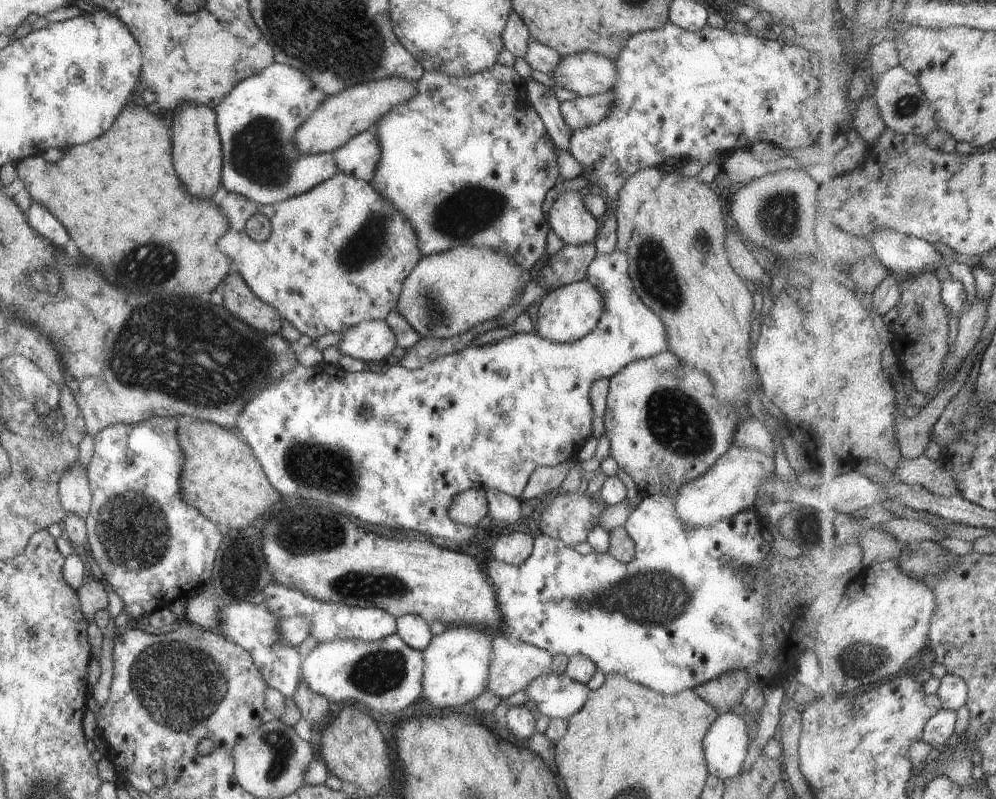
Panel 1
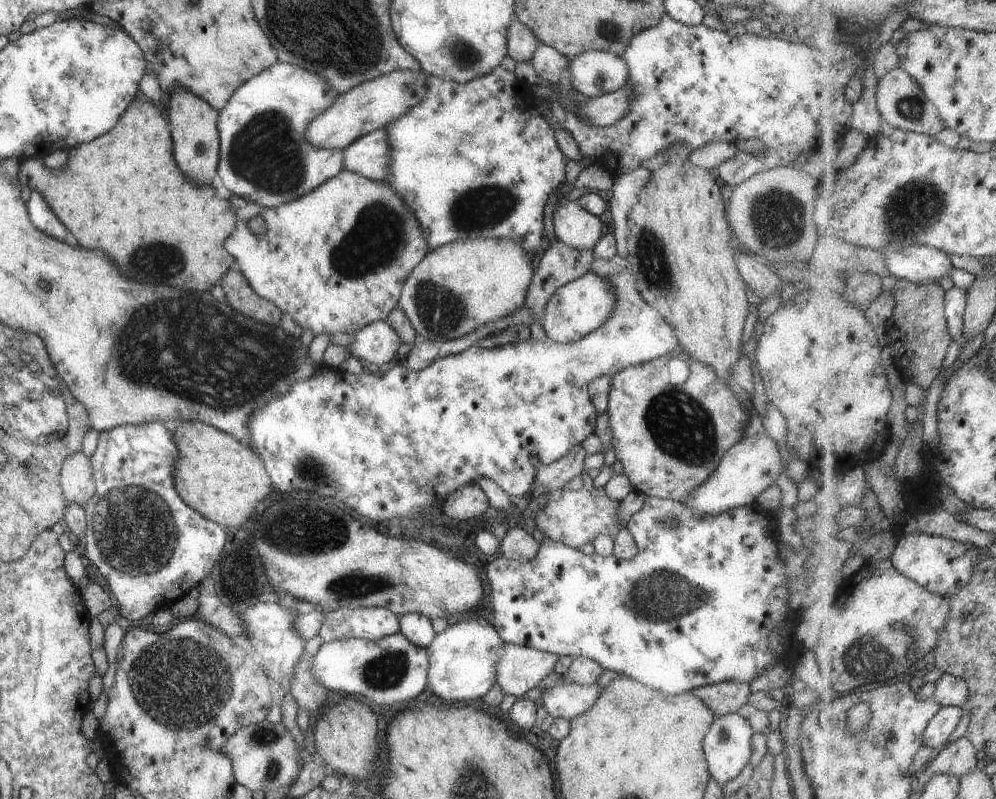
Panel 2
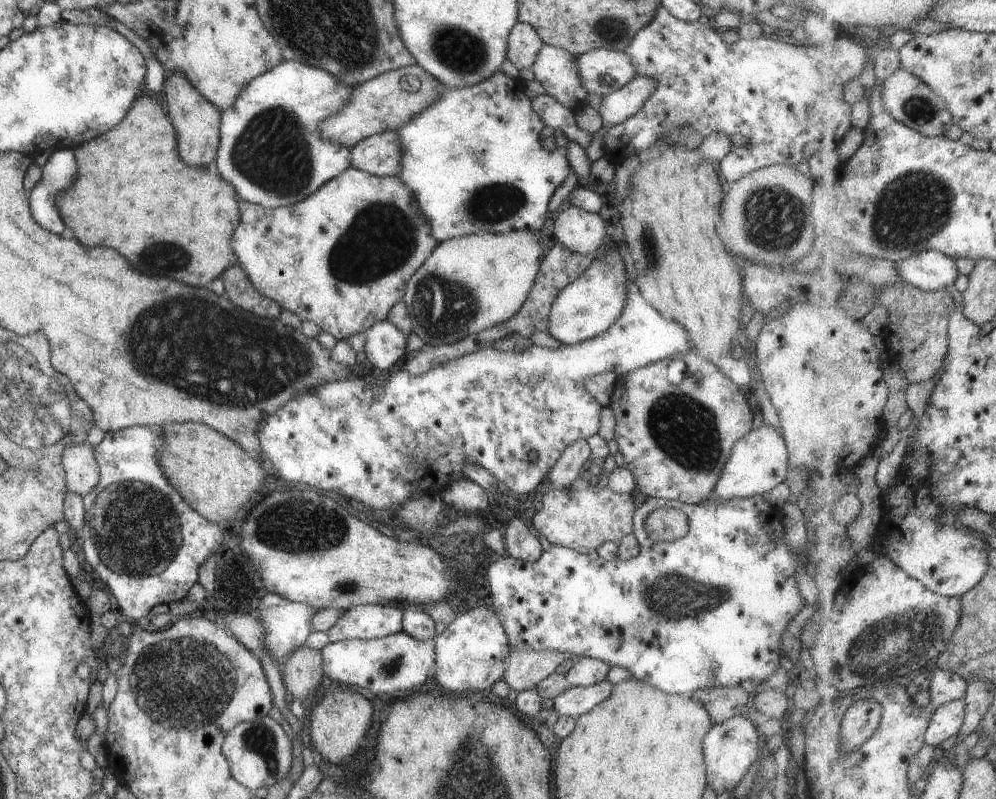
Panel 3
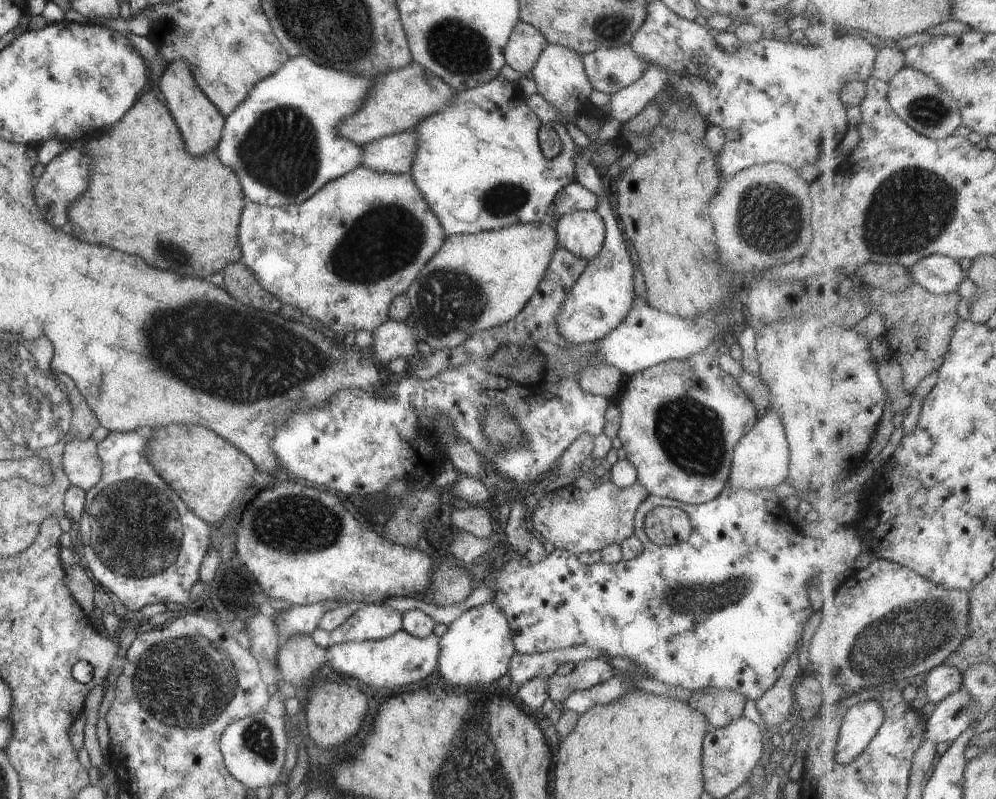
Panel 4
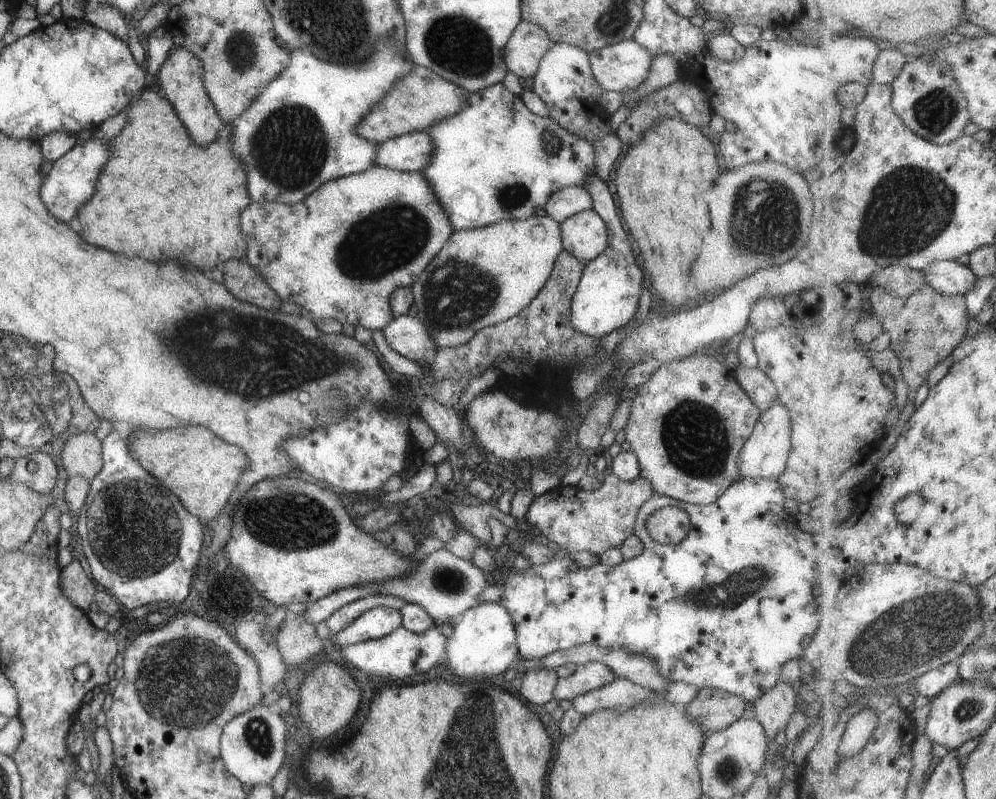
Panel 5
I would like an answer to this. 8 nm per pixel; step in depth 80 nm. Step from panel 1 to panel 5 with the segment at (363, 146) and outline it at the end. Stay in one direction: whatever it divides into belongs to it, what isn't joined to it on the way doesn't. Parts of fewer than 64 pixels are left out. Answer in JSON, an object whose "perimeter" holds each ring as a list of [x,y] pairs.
{"perimeter":[[[425,131],[407,133],[377,144],[373,166],[414,173],[428,165],[434,149],[432,138]]]}

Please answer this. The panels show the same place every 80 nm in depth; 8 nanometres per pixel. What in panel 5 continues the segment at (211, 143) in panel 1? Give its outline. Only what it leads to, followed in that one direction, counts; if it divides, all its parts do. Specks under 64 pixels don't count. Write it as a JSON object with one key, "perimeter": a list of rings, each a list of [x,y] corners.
{"perimeter":[[[173,47],[169,49],[163,64],[154,68],[157,70],[161,90],[188,132],[189,138],[192,138],[192,141],[200,147],[213,142],[224,122],[218,117],[215,105],[205,90],[202,82],[204,70],[201,61],[187,49]]]}

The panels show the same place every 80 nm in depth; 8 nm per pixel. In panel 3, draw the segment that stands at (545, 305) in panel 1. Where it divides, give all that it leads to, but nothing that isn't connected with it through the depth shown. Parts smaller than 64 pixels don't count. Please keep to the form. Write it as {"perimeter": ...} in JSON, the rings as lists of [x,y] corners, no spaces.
{"perimeter":[[[611,246],[601,256],[594,257],[589,268],[573,282],[563,286],[551,302],[546,333],[560,343],[573,345],[605,332],[621,314],[621,308],[625,304],[627,276],[616,246]]]}

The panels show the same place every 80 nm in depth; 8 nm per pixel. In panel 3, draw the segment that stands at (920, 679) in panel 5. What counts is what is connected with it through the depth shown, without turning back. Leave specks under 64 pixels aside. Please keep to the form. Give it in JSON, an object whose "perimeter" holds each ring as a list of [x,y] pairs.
{"perimeter":[[[935,667],[931,670],[930,676],[932,678],[929,689],[930,699],[934,706],[939,708],[966,697],[969,684],[959,674]]]}

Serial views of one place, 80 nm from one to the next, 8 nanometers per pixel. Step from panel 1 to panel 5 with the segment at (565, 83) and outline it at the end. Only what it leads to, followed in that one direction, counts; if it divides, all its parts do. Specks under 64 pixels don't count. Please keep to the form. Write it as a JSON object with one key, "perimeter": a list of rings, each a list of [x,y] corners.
{"perimeter":[[[625,39],[592,50],[588,61],[597,85],[623,94],[647,78],[652,56],[635,40]]]}

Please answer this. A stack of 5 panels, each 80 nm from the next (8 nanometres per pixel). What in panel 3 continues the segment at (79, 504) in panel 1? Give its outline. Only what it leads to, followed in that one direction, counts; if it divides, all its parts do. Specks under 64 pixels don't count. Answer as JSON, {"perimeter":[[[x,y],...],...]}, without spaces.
{"perimeter":[[[89,444],[67,446],[62,456],[66,493],[86,496],[97,485],[99,472]]]}

